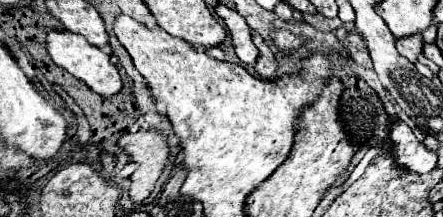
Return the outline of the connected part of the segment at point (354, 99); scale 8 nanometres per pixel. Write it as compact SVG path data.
M347 75L343 77L343 93L341 93L341 101L339 101L339 117L343 123L343 129L347 131L349 141L353 141L359 149L363 147L381 147L383 151L393 153L395 145L389 139L391 137L391 123L393 119L387 115L383 101L379 99L377 91L371 89L363 79Z

